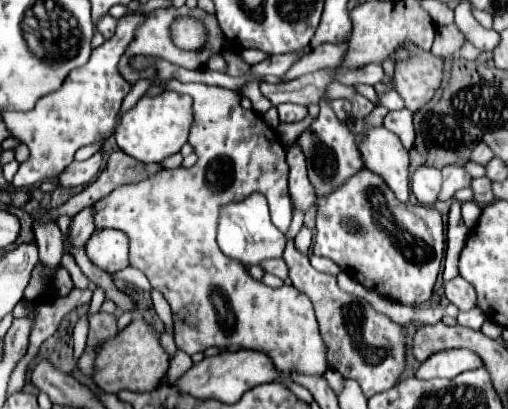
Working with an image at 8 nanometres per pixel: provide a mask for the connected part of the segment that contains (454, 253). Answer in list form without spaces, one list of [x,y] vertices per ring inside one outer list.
[[[453,201],[449,209],[449,221],[447,221],[447,249],[445,249],[445,267],[443,271],[443,280],[455,278],[458,275],[458,262],[461,253],[461,247],[465,245],[469,229],[463,225],[461,219],[461,203]]]

